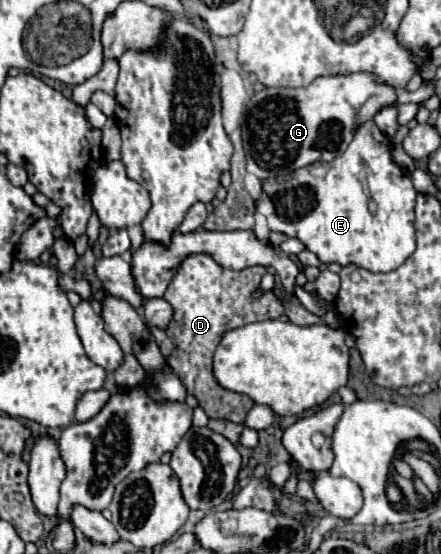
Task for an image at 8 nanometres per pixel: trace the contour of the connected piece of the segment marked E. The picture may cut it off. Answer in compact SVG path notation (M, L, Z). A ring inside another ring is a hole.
M367 121L365 125L361 125L357 131L355 131L355 139L351 141L351 145L347 147L347 151L337 157L335 161L329 163L329 169L327 169L327 177L325 179L319 179L319 177L313 177L307 169L297 169L295 173L289 175L289 179L283 179L283 185L277 183L275 179L267 179L263 181L263 193L261 193L261 199L259 199L259 205L257 205L257 211L261 215L265 215L267 223L269 223L269 229L271 231L277 231L277 233L283 233L287 237L297 237L309 251L313 251L323 263L339 263L339 265L357 265L357 267L363 267L367 271L377 271L377 273L387 273L387 271L393 271L397 269L399 265L405 263L405 259L415 251L415 227L413 227L413 221L415 221L415 199L417 199L417 191L411 183L411 177L405 169L401 169L393 157L391 157L391 141L385 137L385 133L379 131L379 127L373 123L373 121ZM369 201L373 201L377 205L377 211L371 213L369 211Z

